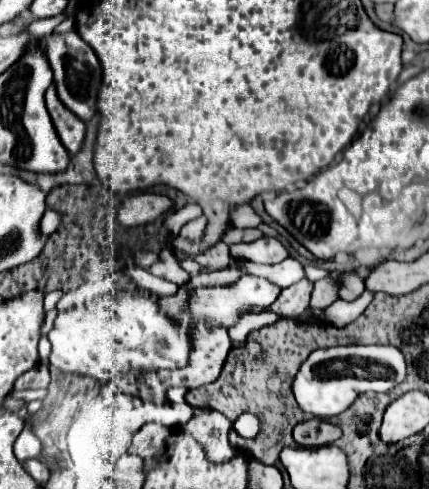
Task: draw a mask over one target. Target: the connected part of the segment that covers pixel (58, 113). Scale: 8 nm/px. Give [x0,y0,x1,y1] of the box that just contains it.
[45,85,85,155]

